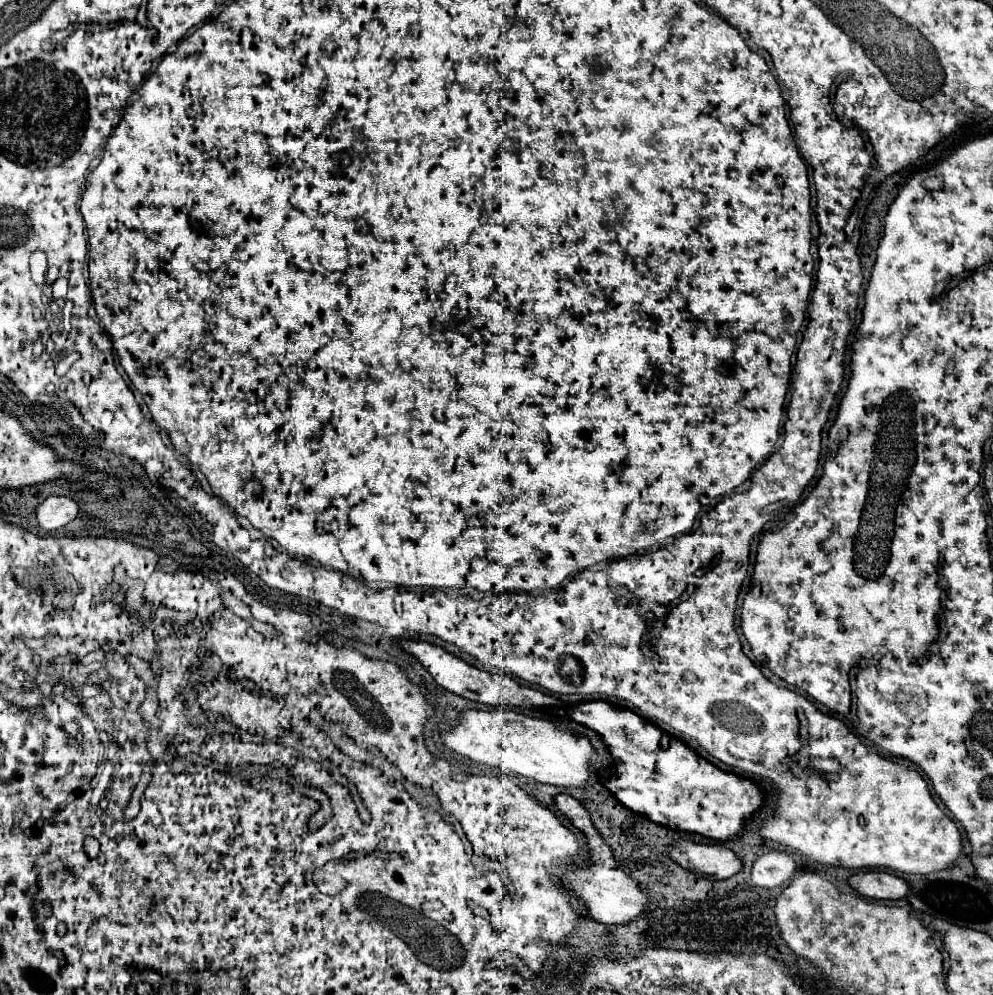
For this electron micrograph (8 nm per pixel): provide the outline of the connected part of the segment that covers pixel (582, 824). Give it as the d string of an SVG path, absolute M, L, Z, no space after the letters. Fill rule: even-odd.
M559 794L555 798L555 804L573 822L573 826L579 828L587 836L589 846L591 846L591 854L589 854L591 866L563 876L565 884L569 884L569 890L573 890L575 894L579 894L585 900L589 914L601 924L627 924L627 922L633 922L635 918L639 918L651 900L649 892L643 890L637 880L633 880L619 868L619 864L613 858L611 848L603 842L603 836L597 832L597 828L591 822L589 812L583 808L583 804L579 800L571 798L569 794Z

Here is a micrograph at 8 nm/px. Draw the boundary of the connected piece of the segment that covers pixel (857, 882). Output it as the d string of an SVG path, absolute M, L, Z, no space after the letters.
M865 872L851 876L849 884L863 896L875 900L899 900L909 896L909 884L887 872Z

